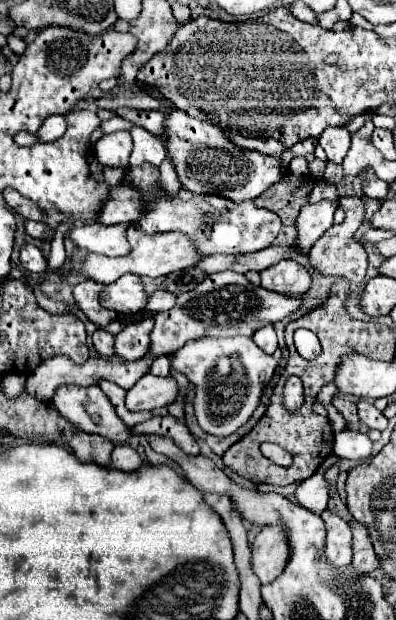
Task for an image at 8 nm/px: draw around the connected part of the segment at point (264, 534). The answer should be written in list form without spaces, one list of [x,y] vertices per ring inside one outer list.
[[[262,528],[250,546],[252,570],[262,584],[272,582],[282,574],[288,560],[288,544],[280,528]]]

